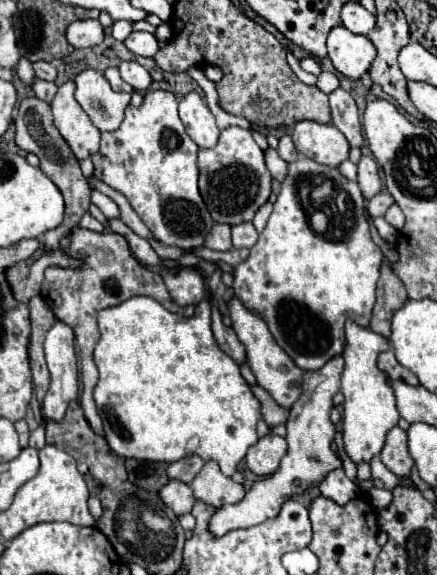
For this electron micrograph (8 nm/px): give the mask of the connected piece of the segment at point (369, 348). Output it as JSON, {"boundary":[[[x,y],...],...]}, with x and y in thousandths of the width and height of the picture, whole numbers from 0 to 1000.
{"boundary":[[[792,558],[792,600],[787,600],[787,645],[783,645],[783,683],[792,690],[792,697],[785,701],[783,720],[783,753],[787,767],[787,781],[796,788],[796,795],[810,802],[810,805],[824,805],[824,802],[847,802],[856,791],[865,791],[874,784],[874,774],[879,774],[879,763],[883,763],[883,753],[911,739],[911,711],[906,711],[906,690],[902,690],[902,677],[892,677],[892,656],[888,649],[870,645],[865,642],[865,617],[888,610],[892,607],[892,590],[888,586],[874,586],[870,579],[856,579],[851,572],[842,569],[824,569],[815,565],[810,558]]]}

